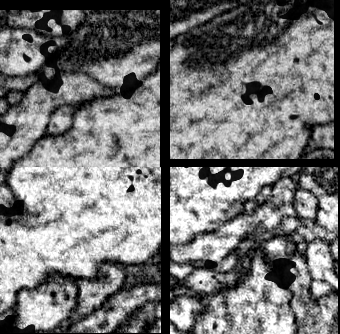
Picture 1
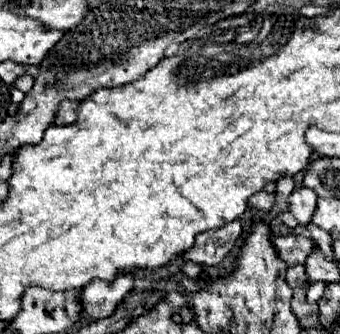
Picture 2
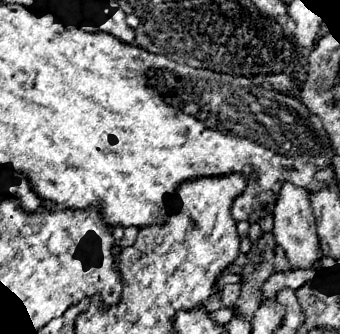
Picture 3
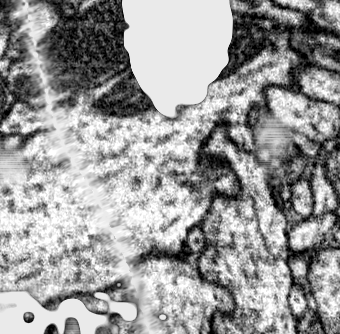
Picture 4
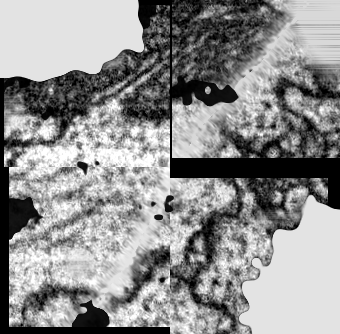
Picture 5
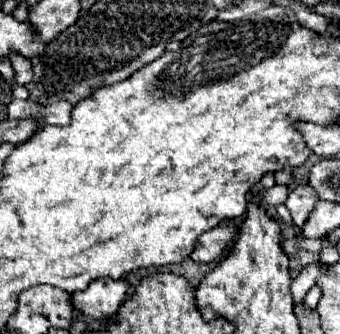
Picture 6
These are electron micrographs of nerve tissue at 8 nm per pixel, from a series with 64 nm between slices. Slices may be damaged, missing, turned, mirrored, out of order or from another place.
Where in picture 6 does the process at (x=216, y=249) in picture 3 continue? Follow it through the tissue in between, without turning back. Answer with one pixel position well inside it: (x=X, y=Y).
(x=250, y=288)

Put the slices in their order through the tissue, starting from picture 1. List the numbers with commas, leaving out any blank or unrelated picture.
1, 2, 6, 5, 4, 3

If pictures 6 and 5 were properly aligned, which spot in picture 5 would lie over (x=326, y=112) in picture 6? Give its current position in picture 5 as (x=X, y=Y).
(x=331, y=92)

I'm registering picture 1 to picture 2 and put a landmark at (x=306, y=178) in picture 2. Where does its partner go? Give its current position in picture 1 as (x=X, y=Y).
(x=304, y=177)

